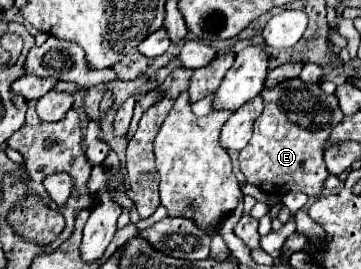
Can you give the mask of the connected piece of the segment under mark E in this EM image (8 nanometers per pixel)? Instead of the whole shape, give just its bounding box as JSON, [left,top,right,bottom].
[238,77,342,197]

